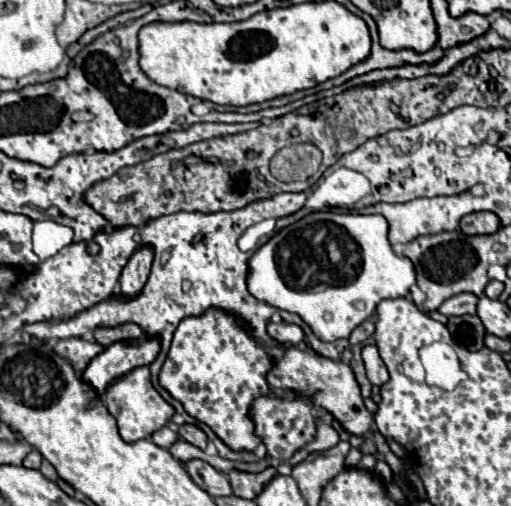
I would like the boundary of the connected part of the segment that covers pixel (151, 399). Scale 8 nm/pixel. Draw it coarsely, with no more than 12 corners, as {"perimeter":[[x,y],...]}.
{"perimeter":[[137,367],[103,395],[125,443],[151,439],[175,409]]}

